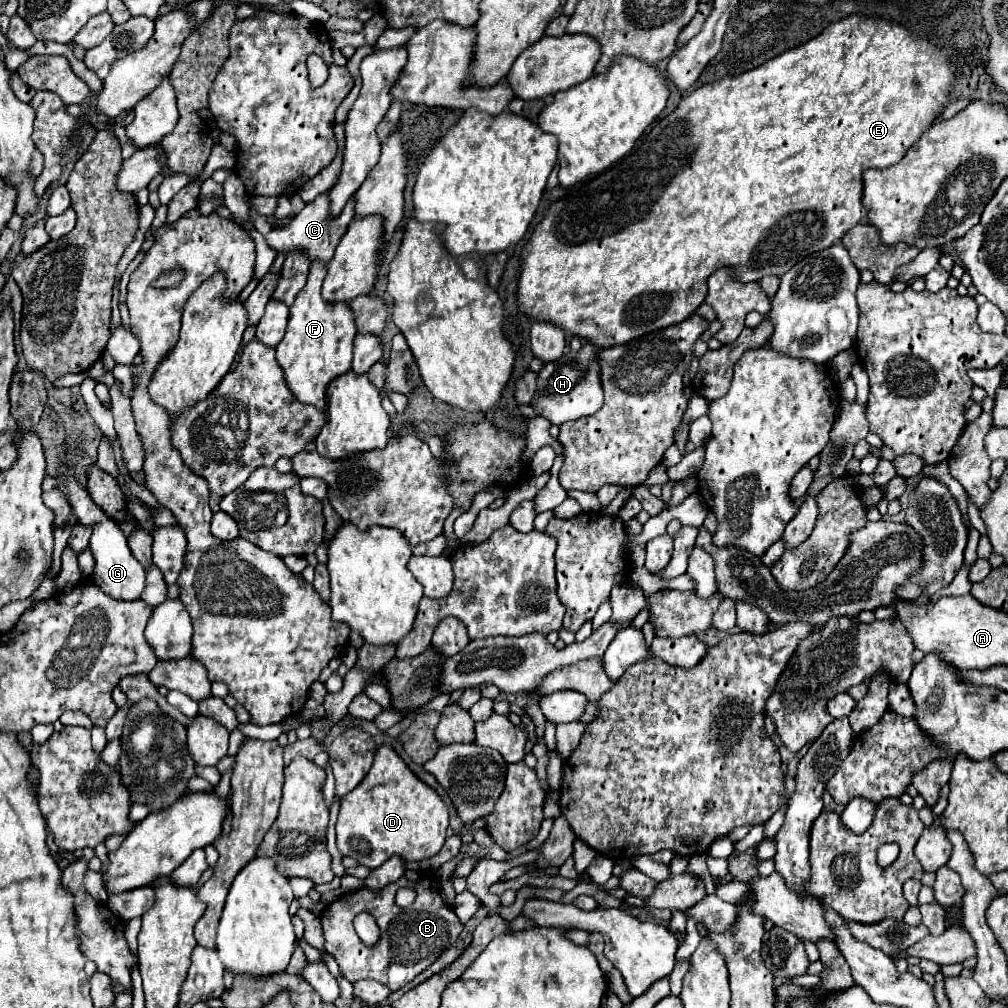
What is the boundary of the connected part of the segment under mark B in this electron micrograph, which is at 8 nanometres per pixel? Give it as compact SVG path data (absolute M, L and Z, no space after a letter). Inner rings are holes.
M422 872L416 882L408 878L400 878L380 890L360 888L358 892L342 894L338 900L328 904L322 912L320 922L326 938L326 952L334 956L344 978L350 982L358 982L364 978L378 980L390 990L398 990L408 984L414 976L418 976L424 968L428 968L448 946L452 946L462 932L462 922L440 898L440 882L434 874ZM398 888L414 888L416 900L408 908L400 908L394 902L394 894ZM368 912L374 916L380 928L380 940L374 946L364 946L364 942L354 932L352 920L356 914Z

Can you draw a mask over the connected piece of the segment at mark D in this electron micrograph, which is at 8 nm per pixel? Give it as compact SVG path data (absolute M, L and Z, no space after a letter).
M384 744L364 780L340 800L336 846L342 856L350 856L368 868L382 866L394 854L408 862L420 862L440 852L446 828L448 808L444 800L404 764L392 746Z

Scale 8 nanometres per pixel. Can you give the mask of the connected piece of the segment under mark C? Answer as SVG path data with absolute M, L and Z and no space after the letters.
M322 192L322 194L316 196L316 200L308 202L308 204L304 206L304 210L298 212L284 230L280 230L280 232L278 232L278 230L272 230L272 232L266 236L266 242L268 242L268 246L272 246L276 252L288 254L290 250L302 248L302 250L310 256L310 260L320 258L320 260L324 260L324 262L330 262L332 256L334 256L334 250L336 250L336 246L338 246L338 242L340 242L340 238L342 238L342 234L346 232L348 224L350 224L352 218L354 218L354 206L356 206L356 202L354 202L354 196L352 196L352 198L346 202L346 206L342 208L342 212L340 212L336 218L332 218L332 216L330 216L328 192Z

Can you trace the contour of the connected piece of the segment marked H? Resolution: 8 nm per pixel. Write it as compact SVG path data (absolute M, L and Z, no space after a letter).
M584 342L578 352L570 350L558 362L548 362L538 374L538 392L532 408L556 426L568 420L596 414L602 408L602 400L604 400L598 352L600 352L598 346L594 346L592 342Z

